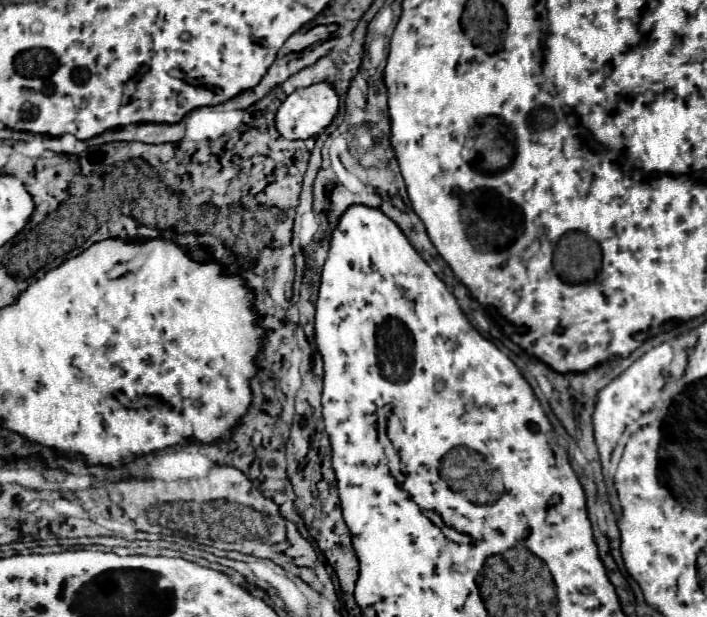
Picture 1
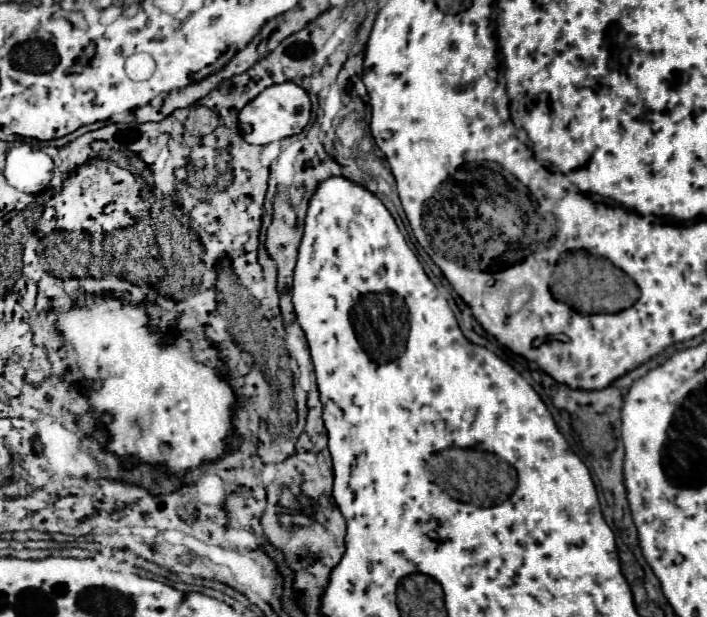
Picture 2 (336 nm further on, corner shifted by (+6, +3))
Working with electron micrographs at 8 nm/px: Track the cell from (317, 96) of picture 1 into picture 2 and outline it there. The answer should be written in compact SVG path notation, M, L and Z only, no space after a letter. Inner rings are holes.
M293 82L275 84L265 88L257 98L253 98L249 104L245 104L239 110L239 132L245 142L263 146L263 144L299 134L307 126L309 114L311 114L311 102L303 88L299 88Z

